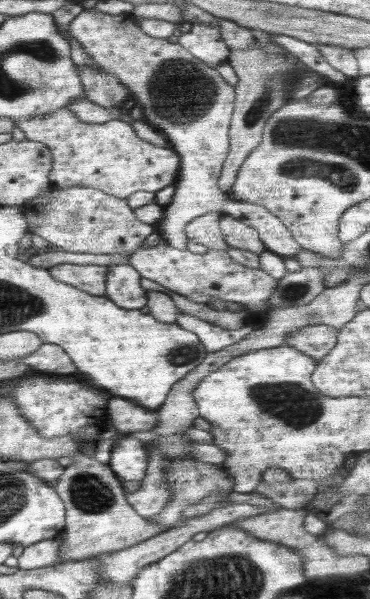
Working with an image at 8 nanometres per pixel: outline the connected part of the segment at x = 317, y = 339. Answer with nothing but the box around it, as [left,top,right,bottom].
[283,324,339,362]

